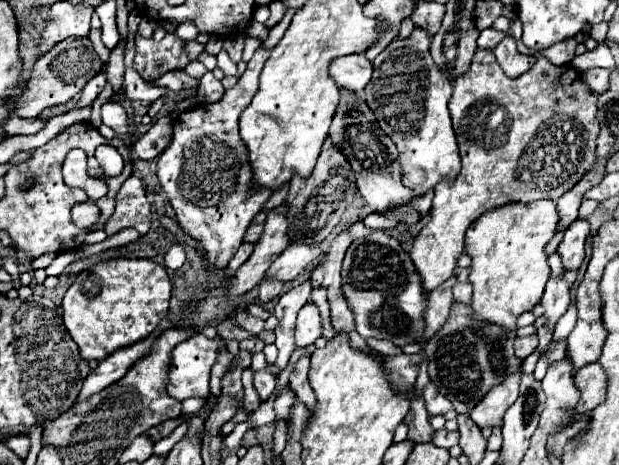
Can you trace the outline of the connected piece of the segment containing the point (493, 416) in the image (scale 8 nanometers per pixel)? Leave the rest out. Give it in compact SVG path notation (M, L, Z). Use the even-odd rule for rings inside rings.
M516 374L516 378L508 378L508 382L496 386L496 390L488 392L488 396L484 396L480 400L480 404L470 412L470 418L480 426L502 426L502 416L504 412L516 402L518 398L518 384L520 384L520 376Z

